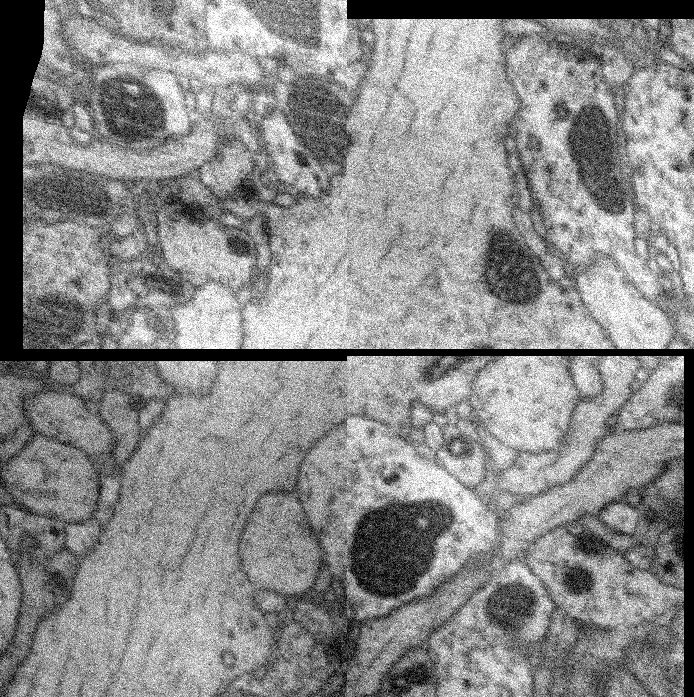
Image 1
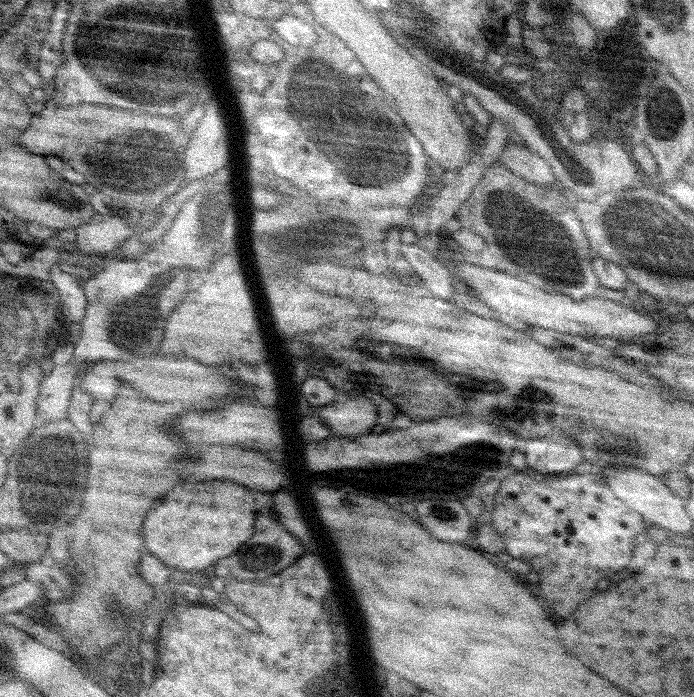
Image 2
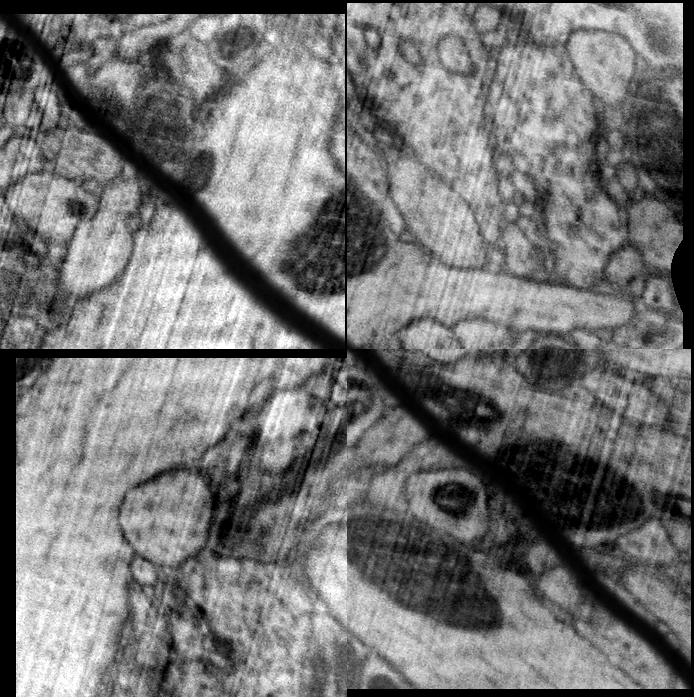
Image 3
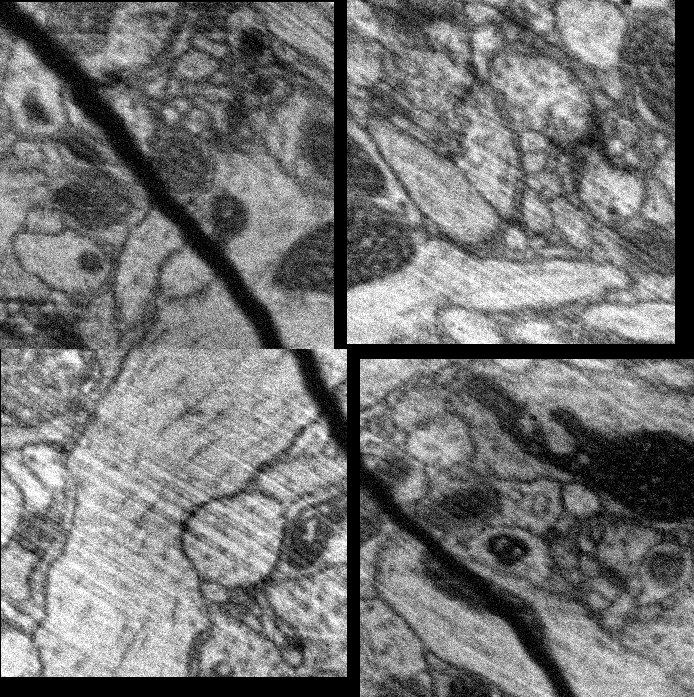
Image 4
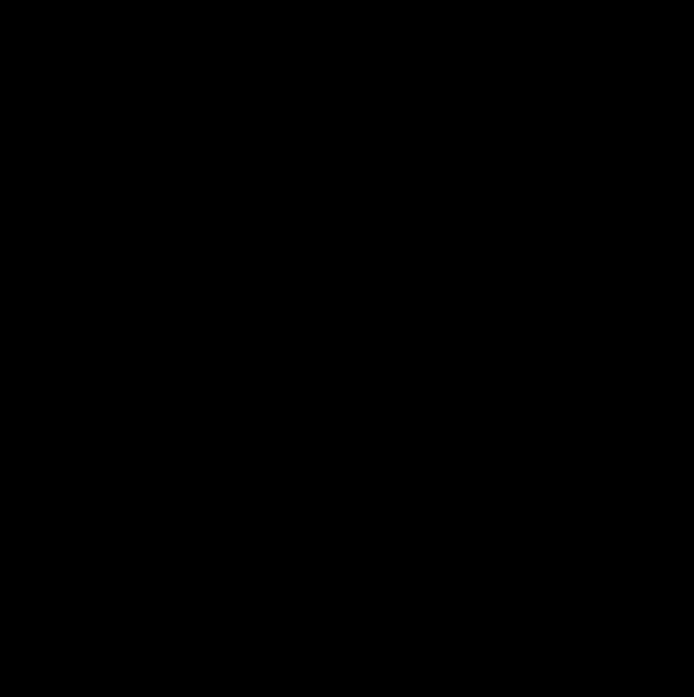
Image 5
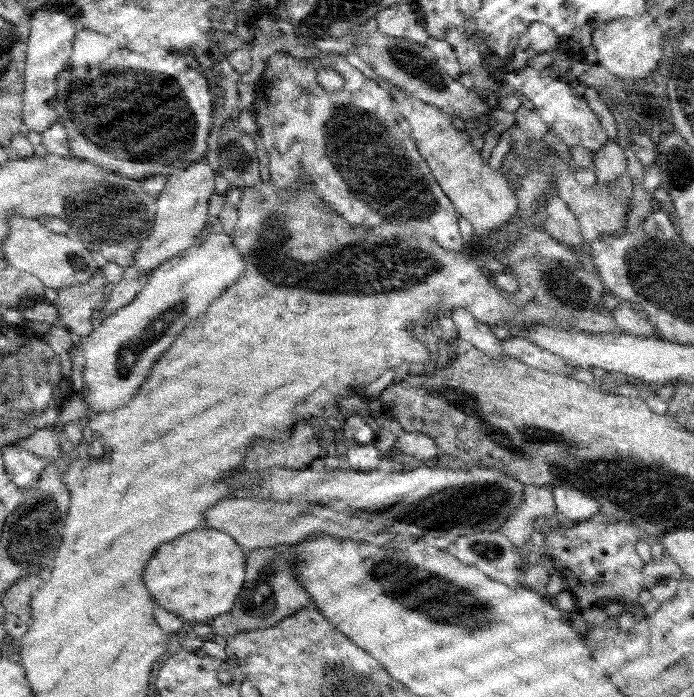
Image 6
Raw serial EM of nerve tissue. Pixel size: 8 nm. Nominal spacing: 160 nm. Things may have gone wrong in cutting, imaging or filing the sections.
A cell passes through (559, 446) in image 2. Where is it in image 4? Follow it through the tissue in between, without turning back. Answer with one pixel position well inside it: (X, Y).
(580, 502)

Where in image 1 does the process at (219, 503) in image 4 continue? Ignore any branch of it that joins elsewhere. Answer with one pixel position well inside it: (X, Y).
(282, 556)

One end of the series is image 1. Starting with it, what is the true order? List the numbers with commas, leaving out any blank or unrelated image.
1, 3, 4, 6, 2

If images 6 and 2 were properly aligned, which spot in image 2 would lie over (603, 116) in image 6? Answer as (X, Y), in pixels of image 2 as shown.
(589, 78)

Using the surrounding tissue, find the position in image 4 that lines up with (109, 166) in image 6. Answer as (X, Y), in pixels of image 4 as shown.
(103, 154)

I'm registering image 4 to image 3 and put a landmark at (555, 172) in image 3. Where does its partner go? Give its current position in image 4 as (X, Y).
(575, 151)

